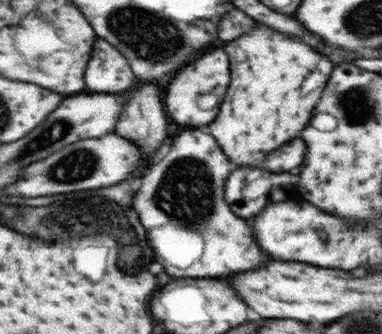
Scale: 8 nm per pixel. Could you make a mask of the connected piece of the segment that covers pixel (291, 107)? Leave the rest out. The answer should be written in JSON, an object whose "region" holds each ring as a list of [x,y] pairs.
{"region":[[[255,27],[243,35],[239,35],[239,39],[233,39],[225,45],[227,53],[231,53],[231,93],[227,93],[227,97],[223,97],[221,105],[219,105],[219,117],[215,117],[215,121],[211,121],[211,125],[207,124],[204,129],[210,129],[211,137],[214,137],[220,146],[223,154],[235,165],[241,167],[253,167],[259,161],[263,161],[263,157],[277,149],[279,145],[287,143],[289,139],[295,139],[299,135],[299,131],[305,127],[305,123],[311,119],[311,111],[315,107],[315,103],[303,103],[299,101],[299,83],[303,81],[303,77],[307,77],[315,67],[319,65],[319,53],[315,53],[313,47],[309,47],[307,43],[285,35],[285,33],[277,33],[277,31],[269,31],[265,27]]]}

